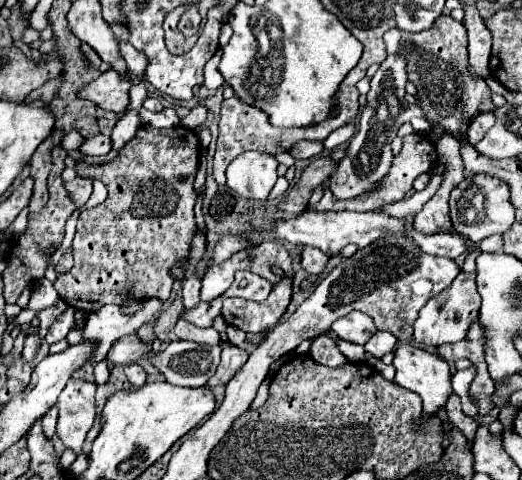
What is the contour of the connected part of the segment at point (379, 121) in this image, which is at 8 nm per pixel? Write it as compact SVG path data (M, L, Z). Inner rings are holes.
M387 55L381 63L379 71L371 79L371 91L367 95L367 105L359 117L359 131L353 135L349 145L345 147L345 157L337 163L335 173L329 177L329 189L335 199L353 199L363 193L375 191L381 179L389 173L393 151L391 141L397 135L397 129L411 121L413 117L421 117L423 111L417 105L409 105L405 101L405 83L407 83L407 61L401 55Z

